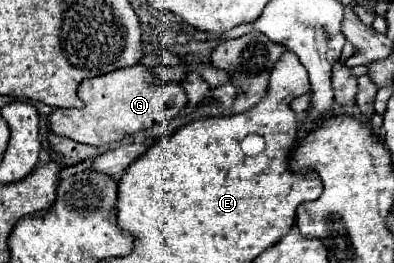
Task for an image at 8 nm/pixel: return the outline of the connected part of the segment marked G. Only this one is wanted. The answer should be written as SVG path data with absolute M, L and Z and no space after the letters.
M142 65L122 67L106 75L86 79L78 85L78 97L84 101L82 109L54 109L48 115L48 127L56 135L68 137L78 143L106 145L122 141L136 131L150 129L154 123L164 123L174 119L186 105L186 93L182 85L154 87L152 73Z

